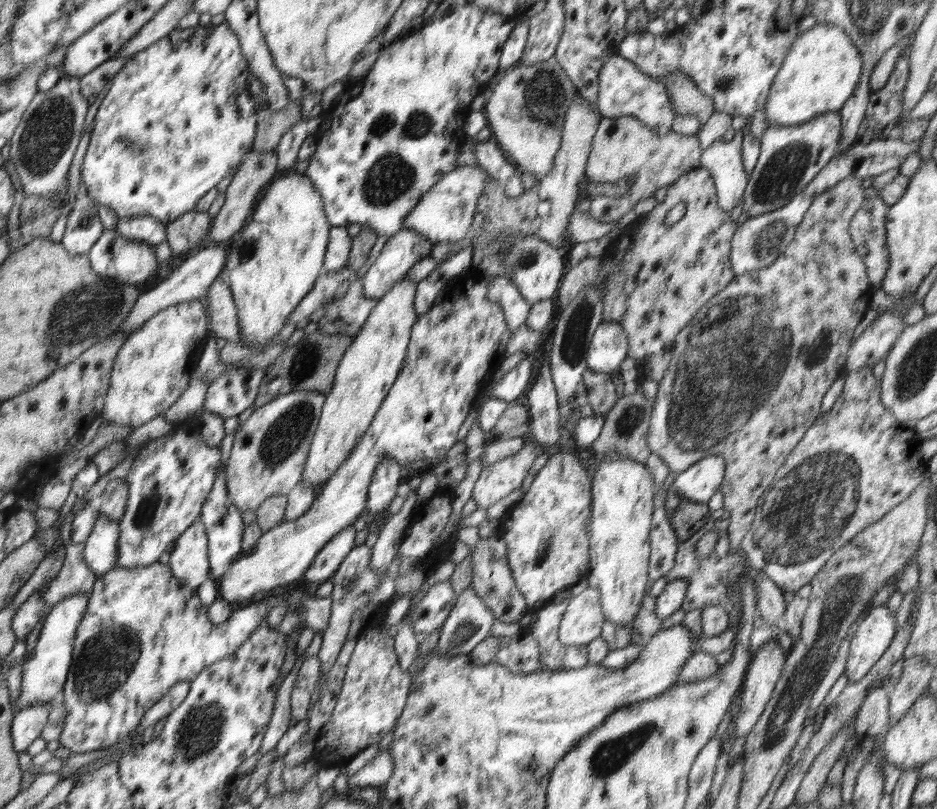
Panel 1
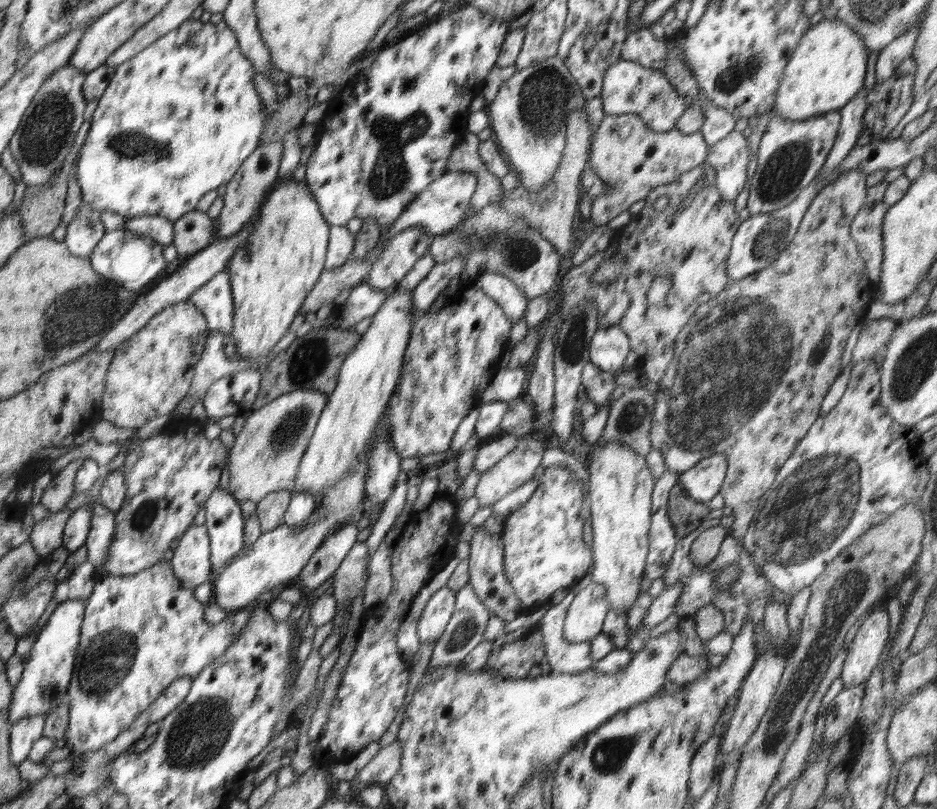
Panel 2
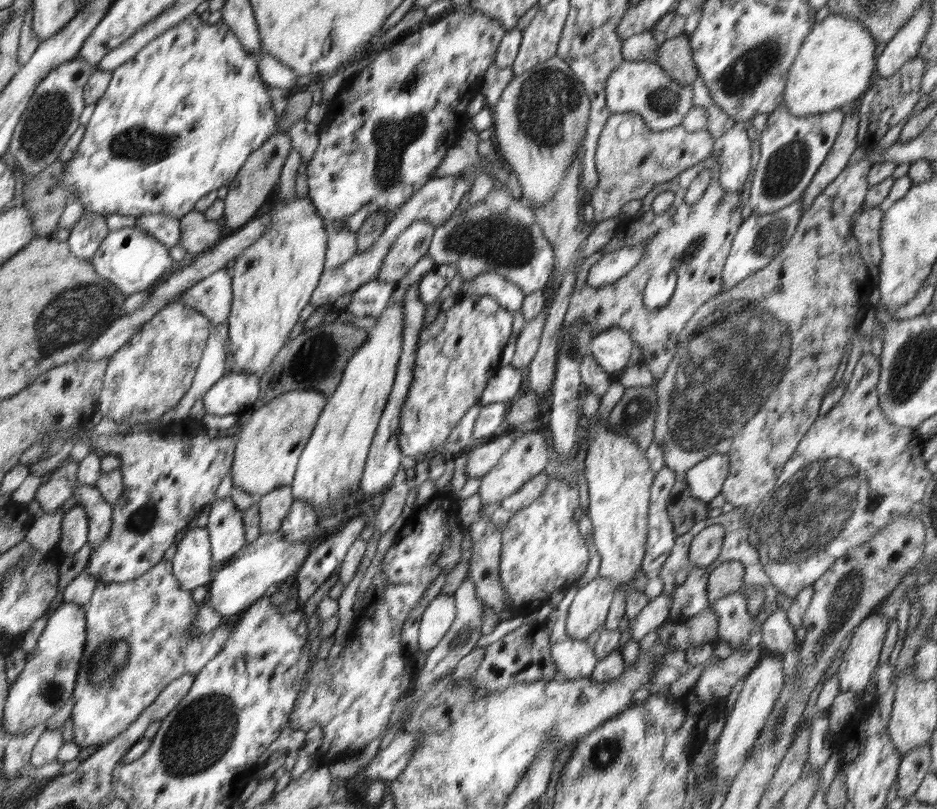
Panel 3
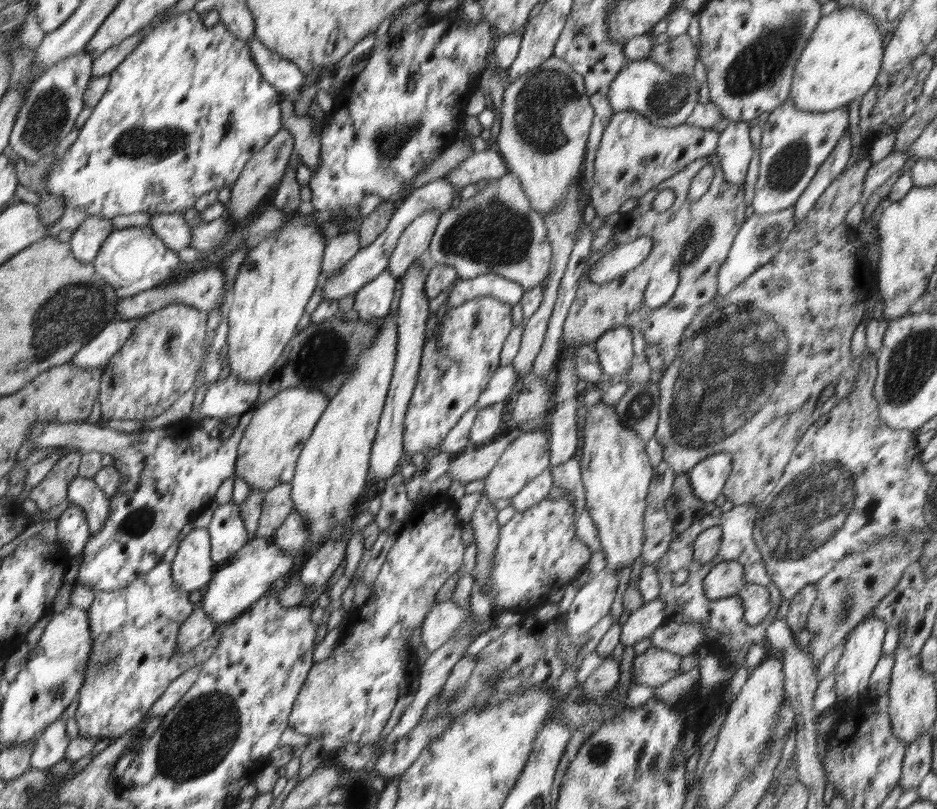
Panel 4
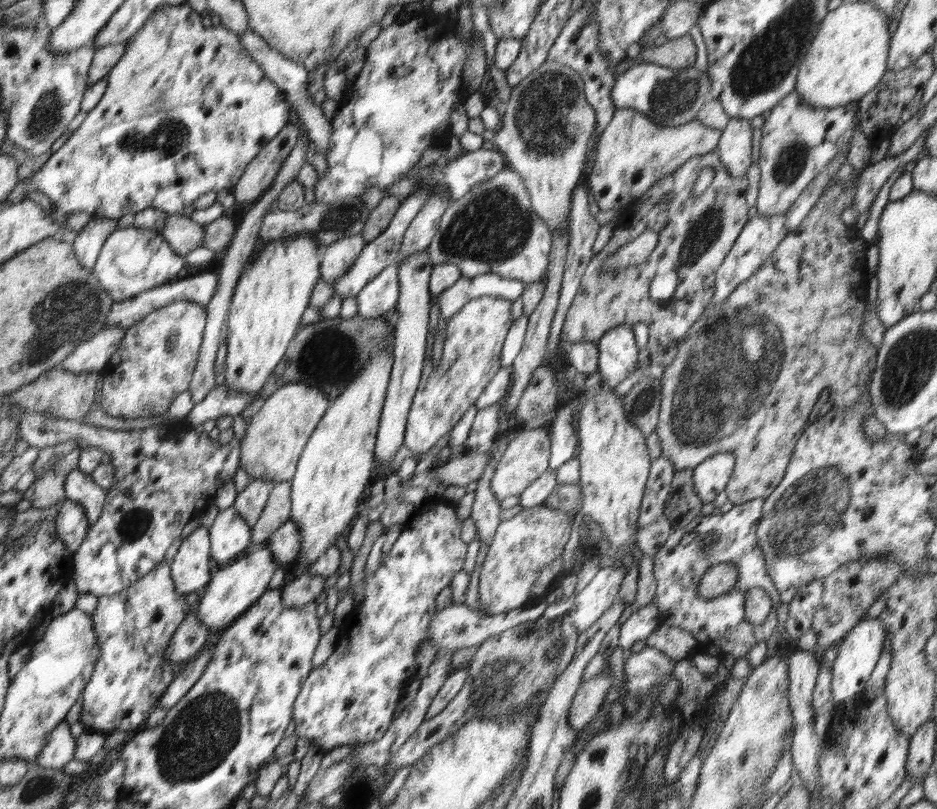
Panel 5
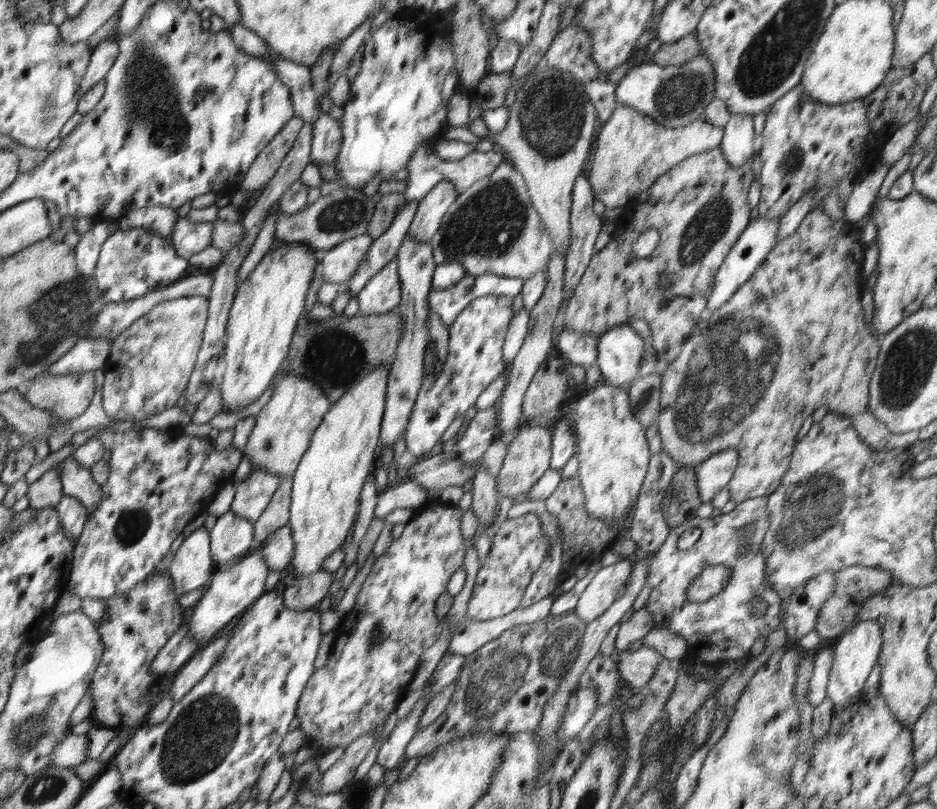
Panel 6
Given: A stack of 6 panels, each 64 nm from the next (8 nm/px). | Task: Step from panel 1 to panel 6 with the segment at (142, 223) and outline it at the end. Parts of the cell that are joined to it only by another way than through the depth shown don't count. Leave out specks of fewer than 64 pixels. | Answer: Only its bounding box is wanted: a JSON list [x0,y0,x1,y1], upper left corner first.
[171,216,213,260]

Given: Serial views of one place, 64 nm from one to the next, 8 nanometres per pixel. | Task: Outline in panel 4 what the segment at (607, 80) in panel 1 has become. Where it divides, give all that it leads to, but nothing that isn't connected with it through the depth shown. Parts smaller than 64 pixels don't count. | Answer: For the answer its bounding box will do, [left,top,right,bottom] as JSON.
[607,58,698,128]

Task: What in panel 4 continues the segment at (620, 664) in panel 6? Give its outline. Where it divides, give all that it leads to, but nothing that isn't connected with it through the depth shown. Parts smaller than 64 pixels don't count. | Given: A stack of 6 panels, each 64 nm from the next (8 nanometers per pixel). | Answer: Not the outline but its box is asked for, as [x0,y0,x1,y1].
[632,647,681,687]

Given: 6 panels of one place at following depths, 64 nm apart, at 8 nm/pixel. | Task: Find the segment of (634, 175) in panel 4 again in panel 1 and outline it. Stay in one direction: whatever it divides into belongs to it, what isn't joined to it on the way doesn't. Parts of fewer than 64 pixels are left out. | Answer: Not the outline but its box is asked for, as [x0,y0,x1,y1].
[584,116,702,222]

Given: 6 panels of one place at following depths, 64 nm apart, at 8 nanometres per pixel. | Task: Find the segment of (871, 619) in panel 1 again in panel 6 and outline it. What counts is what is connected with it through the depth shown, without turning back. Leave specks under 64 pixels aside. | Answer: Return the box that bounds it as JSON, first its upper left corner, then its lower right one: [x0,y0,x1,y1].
[827,621,882,709]

